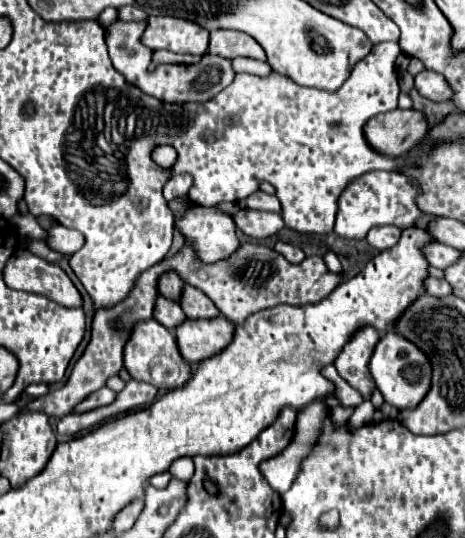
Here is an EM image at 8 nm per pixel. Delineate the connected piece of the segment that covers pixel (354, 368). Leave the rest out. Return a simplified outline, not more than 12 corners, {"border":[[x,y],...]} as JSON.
{"border":[[356,331],[334,361],[364,399],[377,389],[368,361],[380,333]]}

